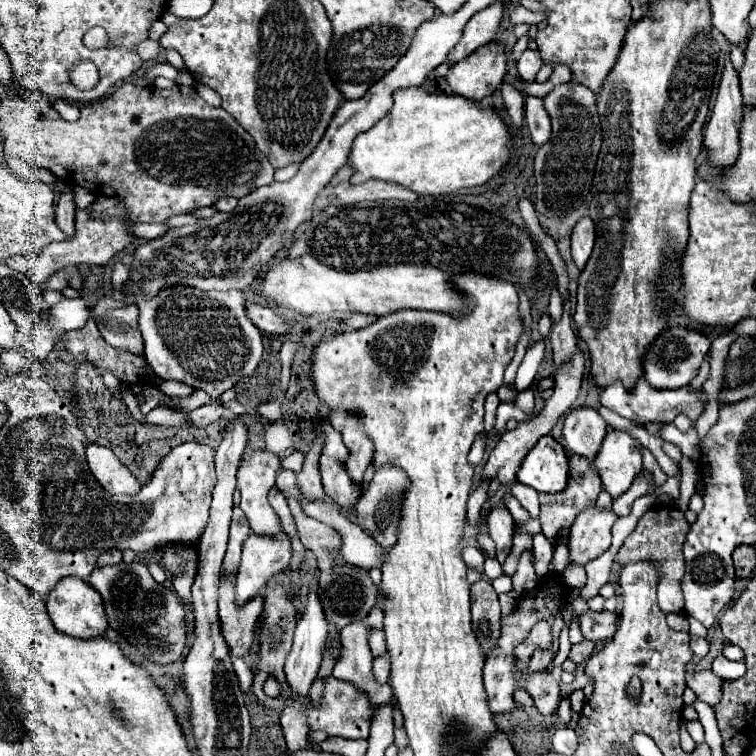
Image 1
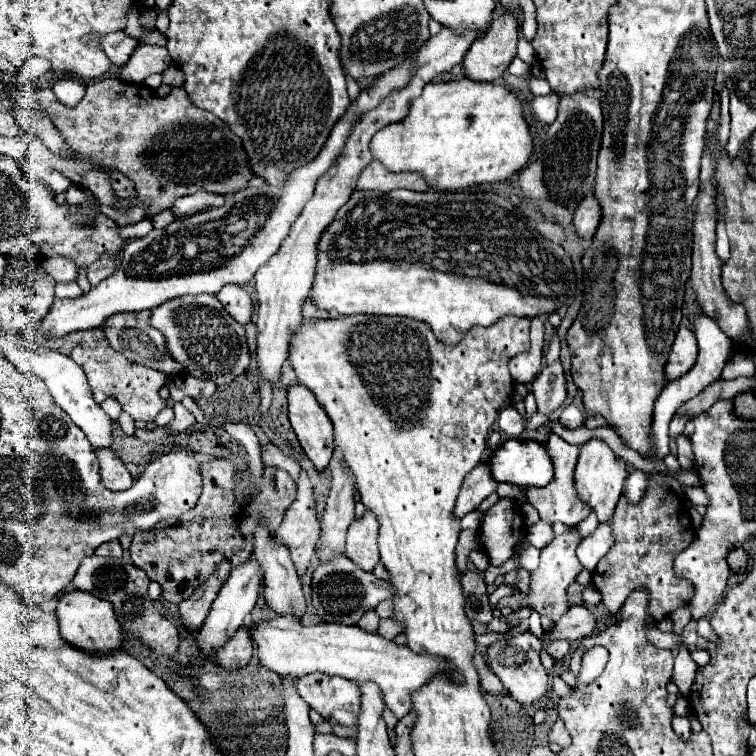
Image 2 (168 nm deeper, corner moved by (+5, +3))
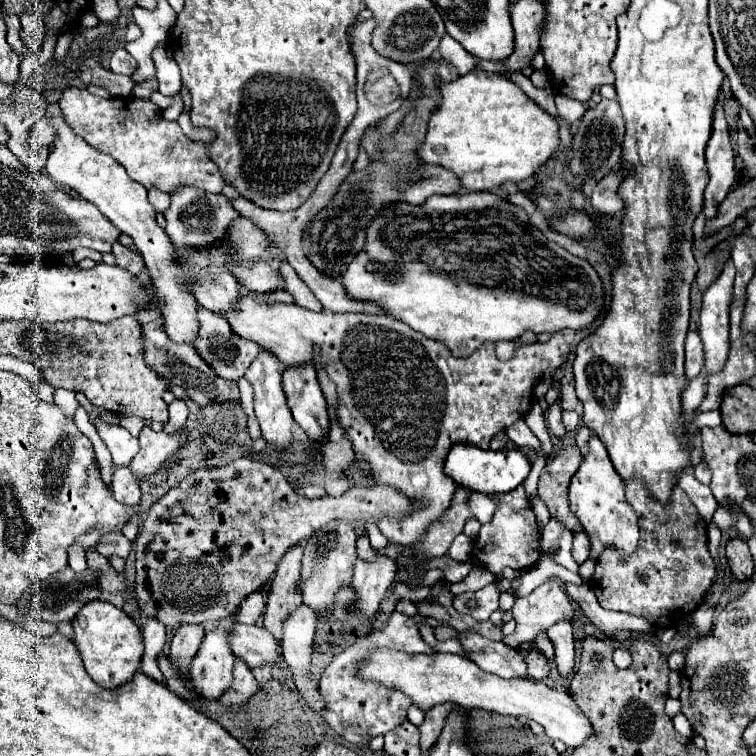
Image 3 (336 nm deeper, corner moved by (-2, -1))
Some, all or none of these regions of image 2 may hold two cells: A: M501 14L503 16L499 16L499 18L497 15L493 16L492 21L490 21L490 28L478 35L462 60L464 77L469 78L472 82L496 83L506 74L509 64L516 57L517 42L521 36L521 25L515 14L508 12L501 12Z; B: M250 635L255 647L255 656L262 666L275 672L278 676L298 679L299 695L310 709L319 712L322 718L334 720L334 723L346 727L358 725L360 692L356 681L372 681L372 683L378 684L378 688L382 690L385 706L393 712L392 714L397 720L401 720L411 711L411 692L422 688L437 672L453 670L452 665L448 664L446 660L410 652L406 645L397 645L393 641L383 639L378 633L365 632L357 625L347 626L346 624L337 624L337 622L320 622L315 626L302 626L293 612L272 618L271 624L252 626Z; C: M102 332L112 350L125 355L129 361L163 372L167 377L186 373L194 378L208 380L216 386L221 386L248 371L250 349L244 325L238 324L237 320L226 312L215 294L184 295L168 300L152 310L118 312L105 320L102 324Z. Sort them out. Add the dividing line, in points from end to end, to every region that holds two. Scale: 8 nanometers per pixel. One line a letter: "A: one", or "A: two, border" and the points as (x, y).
A: one
B: two, border (298, 679), (308, 673), (320, 671), (328, 675), (339, 675), (355, 681)
C: two, border (150, 310), (149, 323), (162, 334), (168, 353), (183, 368), (184, 372)

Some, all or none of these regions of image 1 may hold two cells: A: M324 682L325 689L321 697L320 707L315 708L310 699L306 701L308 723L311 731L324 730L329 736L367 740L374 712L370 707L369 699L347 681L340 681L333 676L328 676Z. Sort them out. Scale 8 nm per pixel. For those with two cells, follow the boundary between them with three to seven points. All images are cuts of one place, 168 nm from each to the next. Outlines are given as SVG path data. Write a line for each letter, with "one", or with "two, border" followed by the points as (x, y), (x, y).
A: one

